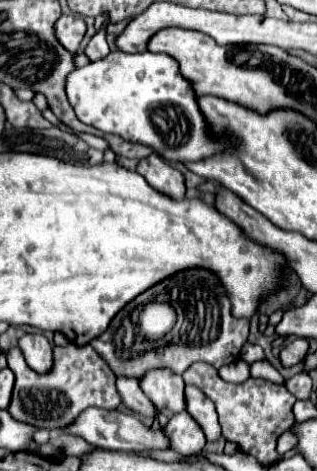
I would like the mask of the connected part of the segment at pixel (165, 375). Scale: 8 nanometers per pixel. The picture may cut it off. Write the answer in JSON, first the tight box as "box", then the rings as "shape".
{"box":[140,370,184,414],"shape":[[[148,370],[140,378],[140,388],[160,412],[176,414],[184,410],[184,380],[172,370]]]}

